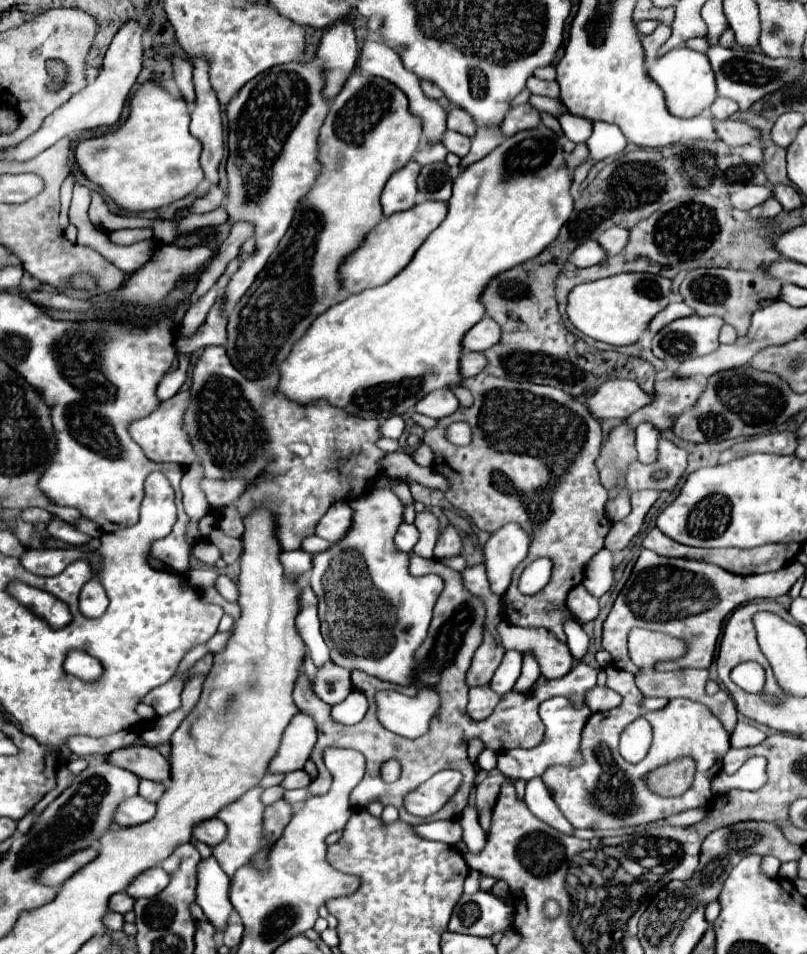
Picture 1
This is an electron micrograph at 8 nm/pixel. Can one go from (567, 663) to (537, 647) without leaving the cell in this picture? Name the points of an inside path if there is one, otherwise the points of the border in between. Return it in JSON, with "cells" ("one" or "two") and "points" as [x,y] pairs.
{"cells":"one","points":[[559,657]]}

